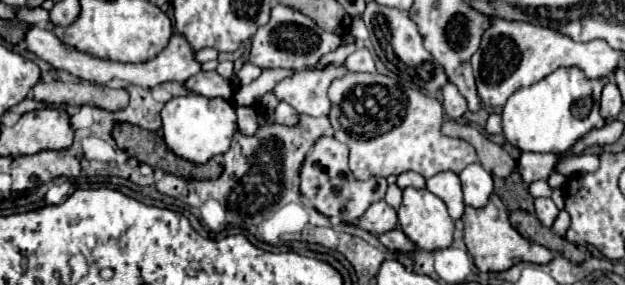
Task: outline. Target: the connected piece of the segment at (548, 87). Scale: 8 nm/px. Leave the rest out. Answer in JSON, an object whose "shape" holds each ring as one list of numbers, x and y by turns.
{"shape":[[558,68,540,82,514,92,502,110,502,128,506,140,522,152,568,152,576,140,586,136,594,128,602,128,606,122,600,116,600,92,608,76,600,80,588,80,580,68]]}

